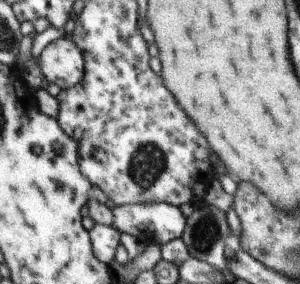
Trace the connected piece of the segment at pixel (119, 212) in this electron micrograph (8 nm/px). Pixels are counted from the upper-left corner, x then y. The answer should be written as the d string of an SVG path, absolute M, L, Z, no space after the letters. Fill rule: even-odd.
M164 202L115 206L115 208L111 209L111 212L113 215L113 228L120 233L130 234L145 245L162 245L179 238L182 235L186 221L186 217L183 216L178 206Z

